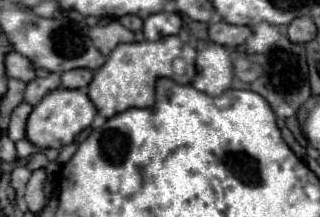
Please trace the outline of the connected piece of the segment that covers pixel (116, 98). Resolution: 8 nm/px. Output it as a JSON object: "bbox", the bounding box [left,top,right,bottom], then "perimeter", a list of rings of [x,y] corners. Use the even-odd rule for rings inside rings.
{"bbox":[88,36,196,118],"perimeter":[[[168,36],[160,38],[156,42],[130,42],[130,44],[118,44],[114,52],[108,56],[106,64],[94,74],[94,80],[88,86],[88,96],[96,104],[98,112],[104,118],[112,118],[118,112],[124,112],[128,108],[150,108],[156,100],[156,80],[158,78],[172,78],[178,84],[190,84],[196,76],[196,50],[184,42],[180,36]],[[176,58],[182,58],[186,62],[184,74],[176,74],[172,62]]]}

